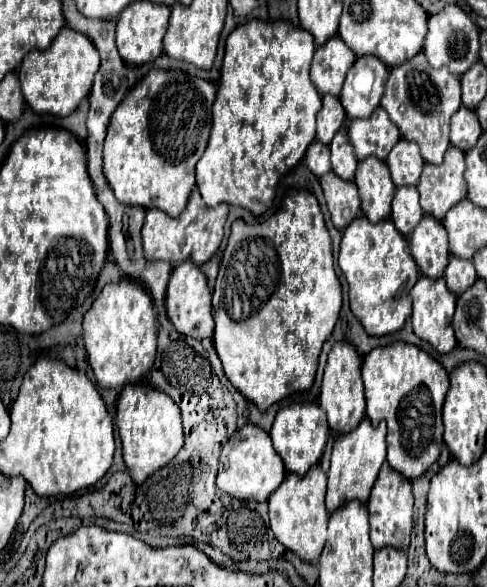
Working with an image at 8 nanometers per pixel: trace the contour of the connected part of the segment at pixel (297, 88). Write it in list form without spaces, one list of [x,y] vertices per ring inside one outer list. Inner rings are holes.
[[[253,19],[239,25],[229,35],[219,89],[213,103],[211,137],[197,163],[197,189],[205,205],[237,205],[251,211],[255,217],[263,215],[273,205],[279,179],[303,159],[303,153],[315,139],[315,115],[321,109],[321,97],[309,79],[315,49],[313,43],[311,33],[289,21],[265,23]]]

